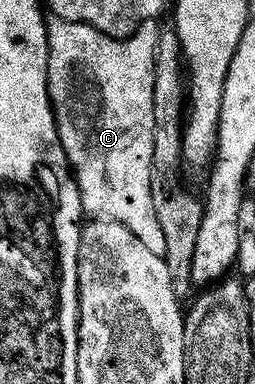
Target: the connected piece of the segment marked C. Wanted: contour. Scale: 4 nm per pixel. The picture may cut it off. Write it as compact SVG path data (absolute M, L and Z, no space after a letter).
M54 16L46 19L47 24L47 91L51 97L51 109L55 112L55 123L61 140L61 148L71 165L71 173L75 175L75 183L79 185L79 195L83 205L84 215L95 220L120 222L149 248L149 252L162 254L165 248L165 236L161 236L161 224L157 224L157 216L153 212L153 196L151 195L151 176L155 160L155 105L153 92L155 91L155 45L159 39L160 27L154 21L143 22L127 38L111 38L101 32L96 26L84 22L70 22L64 18Z

